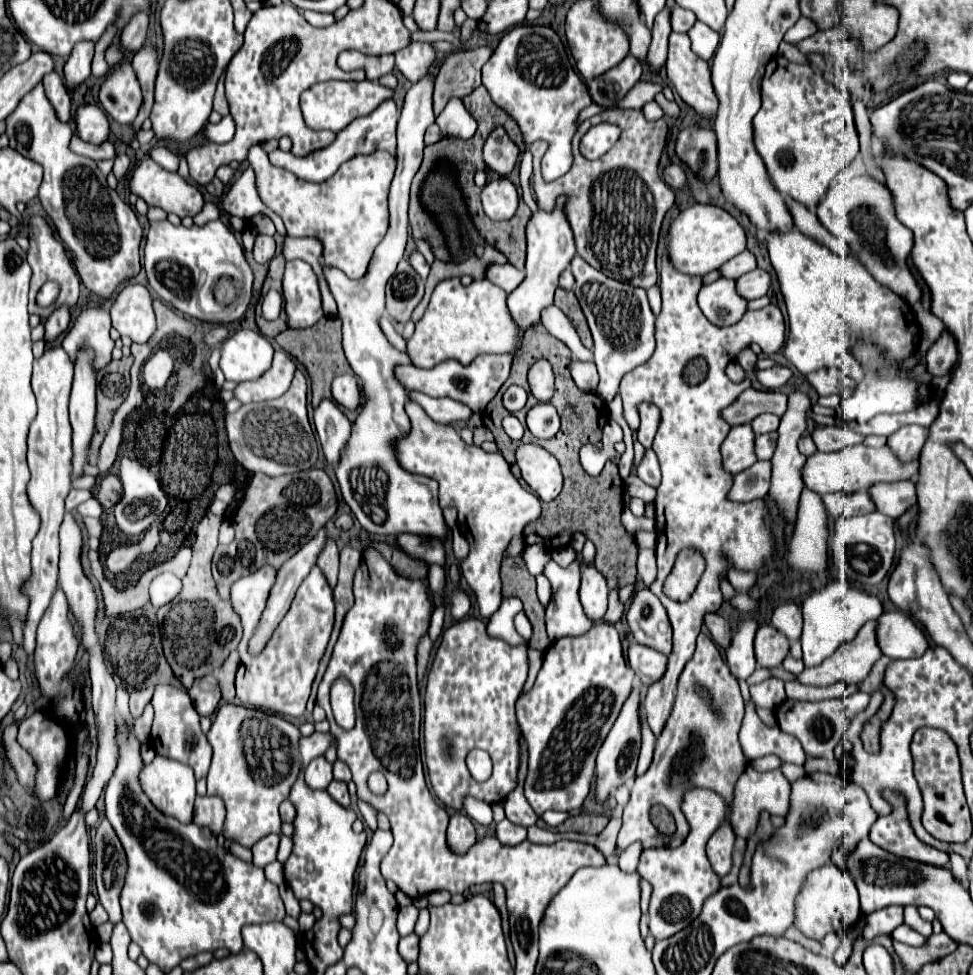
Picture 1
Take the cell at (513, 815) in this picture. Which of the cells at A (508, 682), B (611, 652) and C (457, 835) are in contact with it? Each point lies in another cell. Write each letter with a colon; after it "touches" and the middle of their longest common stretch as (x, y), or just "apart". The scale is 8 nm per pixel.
A: touches (508, 795)
B: touches (531, 806)
C: apart

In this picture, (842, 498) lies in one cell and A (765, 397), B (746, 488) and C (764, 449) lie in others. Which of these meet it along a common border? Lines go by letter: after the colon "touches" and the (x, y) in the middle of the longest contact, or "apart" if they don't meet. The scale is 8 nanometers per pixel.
A: apart
B: apart
C: apart

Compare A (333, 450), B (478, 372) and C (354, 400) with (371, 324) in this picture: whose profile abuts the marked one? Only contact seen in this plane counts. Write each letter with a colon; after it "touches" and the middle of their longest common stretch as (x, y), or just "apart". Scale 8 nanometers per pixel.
A: touches (344, 445)
B: touches (399, 378)
C: touches (360, 389)

